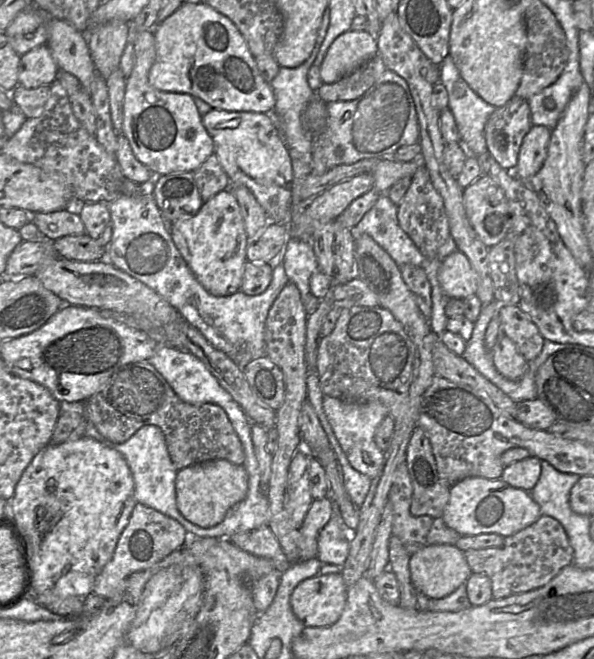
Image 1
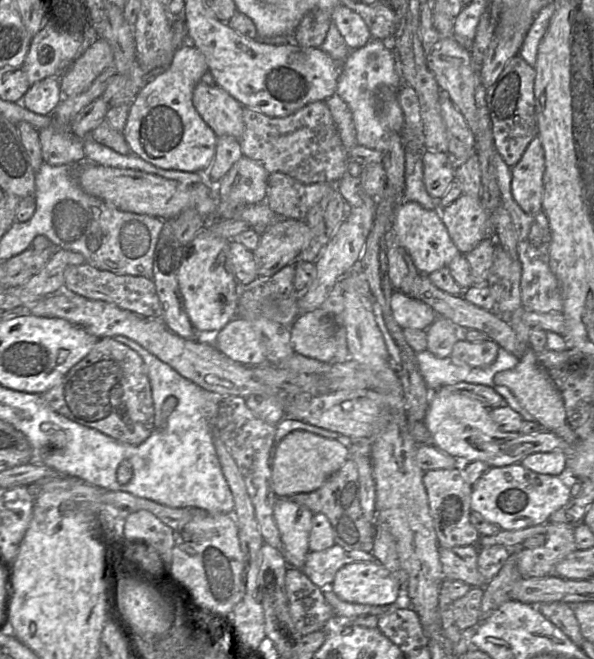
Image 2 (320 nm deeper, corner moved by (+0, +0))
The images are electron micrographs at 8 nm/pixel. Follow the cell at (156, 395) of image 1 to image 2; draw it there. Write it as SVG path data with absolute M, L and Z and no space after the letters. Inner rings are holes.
M113 338L99 339L89 354L73 366L58 385L41 394L41 397L54 412L126 444L139 445L153 432L154 406L145 363L134 350Z

